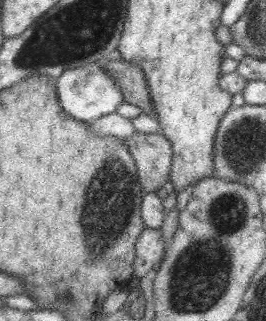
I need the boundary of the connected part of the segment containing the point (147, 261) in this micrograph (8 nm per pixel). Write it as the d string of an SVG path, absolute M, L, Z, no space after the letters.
M144 227L134 243L134 260L132 260L133 277L142 280L149 270L163 259L165 244L160 229Z

